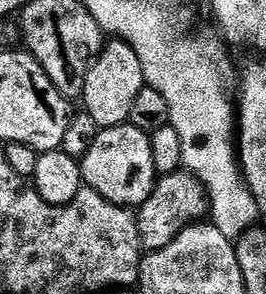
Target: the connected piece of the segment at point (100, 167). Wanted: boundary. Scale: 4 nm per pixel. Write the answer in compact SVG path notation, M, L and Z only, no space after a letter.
M129 122L101 129L96 142L92 142L92 150L88 150L80 163L85 187L96 190L108 198L108 202L119 204L121 208L141 208L144 202L148 202L156 183L150 137Z

